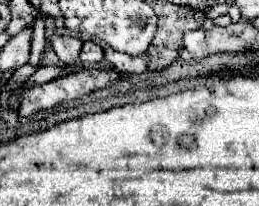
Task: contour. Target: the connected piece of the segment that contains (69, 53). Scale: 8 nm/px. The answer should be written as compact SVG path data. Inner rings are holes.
M46 18L46 36L52 42L52 48L56 52L56 56L64 62L64 64L76 64L78 62L78 54L82 50L82 40L80 38L70 38L70 36L56 36L54 34L54 20Z

